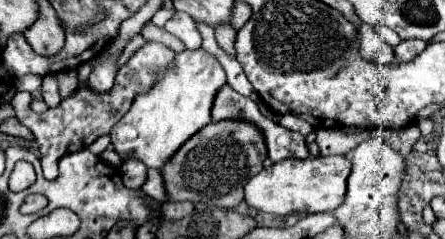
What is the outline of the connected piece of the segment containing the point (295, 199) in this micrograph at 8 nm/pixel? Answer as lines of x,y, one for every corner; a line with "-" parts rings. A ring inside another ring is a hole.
319,156
319,158
287,158
263,168
245,184
245,202
261,212
275,216
315,214
335,210
347,192
347,178
351,174
351,160
347,156

